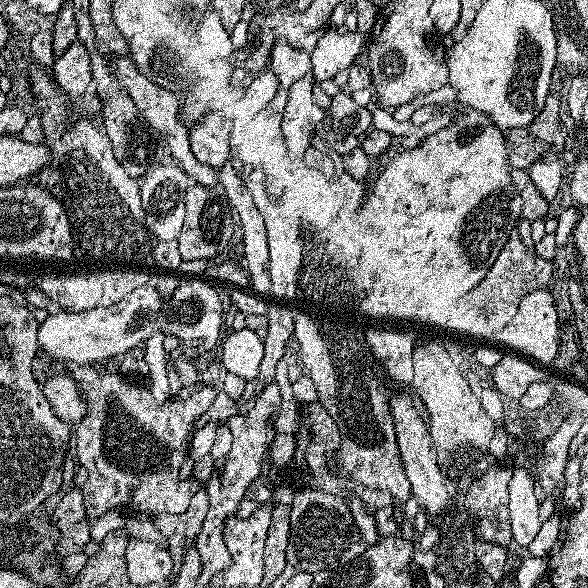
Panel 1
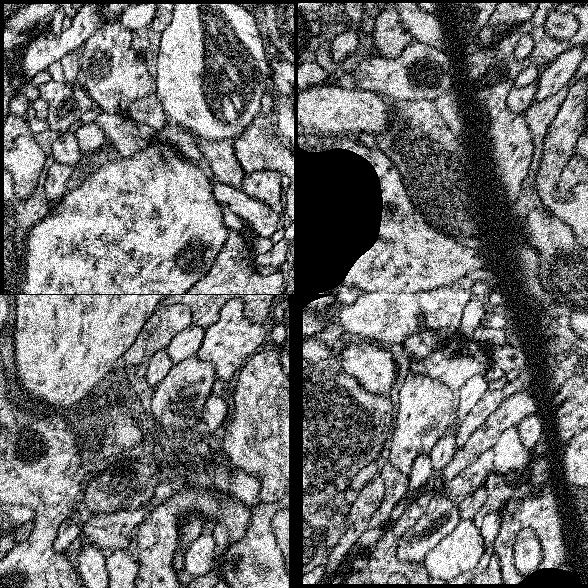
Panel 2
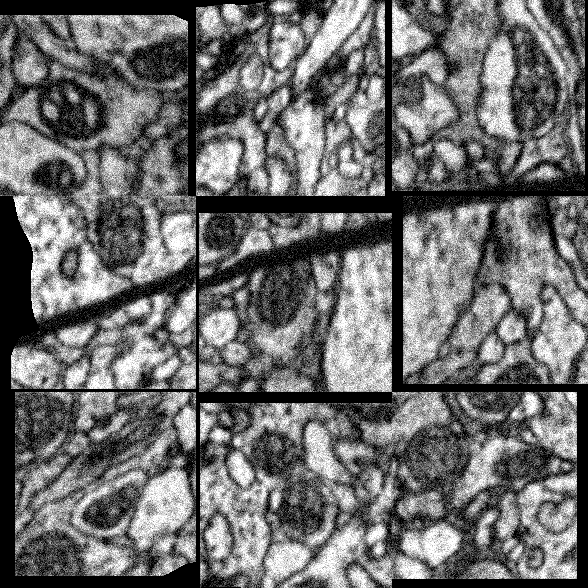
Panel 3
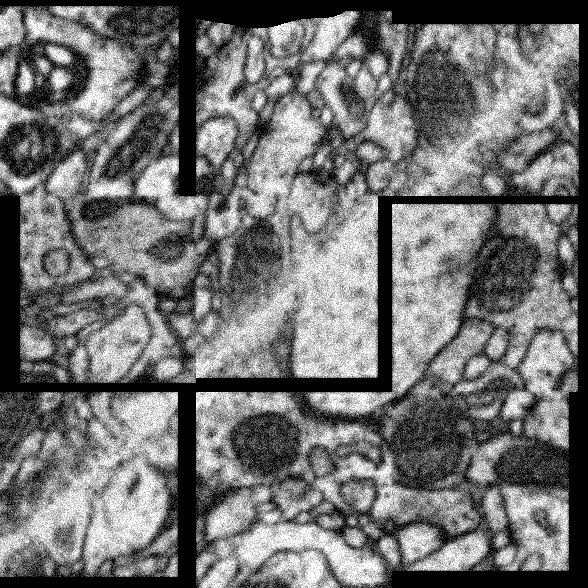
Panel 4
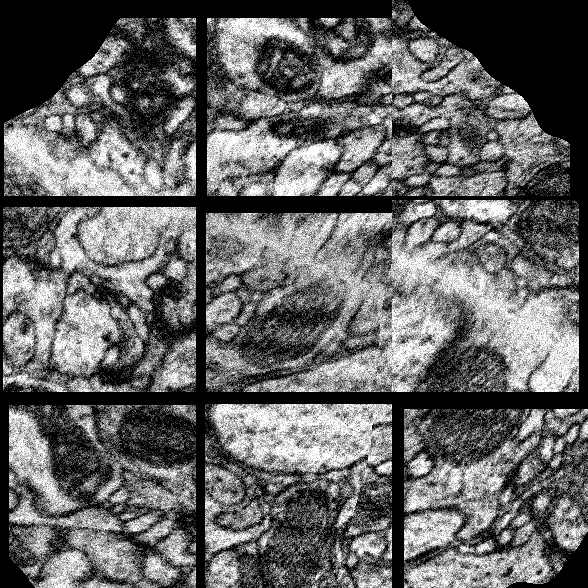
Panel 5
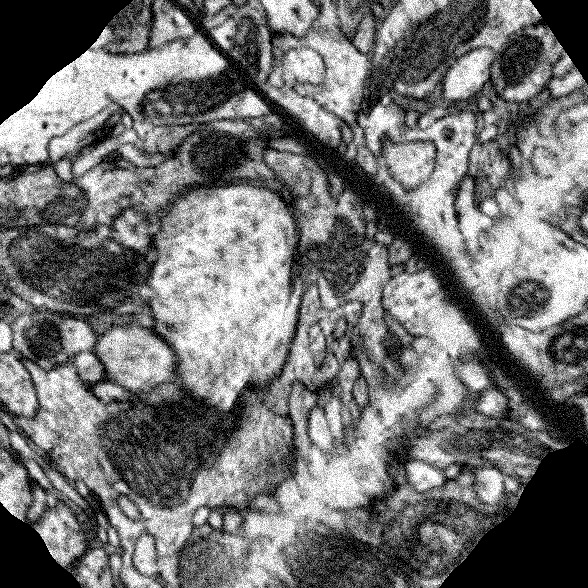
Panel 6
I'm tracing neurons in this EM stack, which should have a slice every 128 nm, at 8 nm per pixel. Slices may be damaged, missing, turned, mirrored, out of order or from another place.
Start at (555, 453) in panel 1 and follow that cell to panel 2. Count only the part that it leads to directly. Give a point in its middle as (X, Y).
(113, 530)

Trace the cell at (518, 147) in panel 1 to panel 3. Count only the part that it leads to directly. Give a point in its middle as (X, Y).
(474, 9)

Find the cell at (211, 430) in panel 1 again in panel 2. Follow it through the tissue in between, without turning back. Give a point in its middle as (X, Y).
(509, 455)

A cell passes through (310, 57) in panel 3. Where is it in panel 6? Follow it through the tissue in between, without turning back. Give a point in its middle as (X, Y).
(488, 482)

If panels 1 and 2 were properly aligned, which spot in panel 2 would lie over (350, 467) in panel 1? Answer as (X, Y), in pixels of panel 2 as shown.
(4, 479)

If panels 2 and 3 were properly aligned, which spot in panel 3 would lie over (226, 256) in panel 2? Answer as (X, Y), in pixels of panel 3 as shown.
(518, 209)

